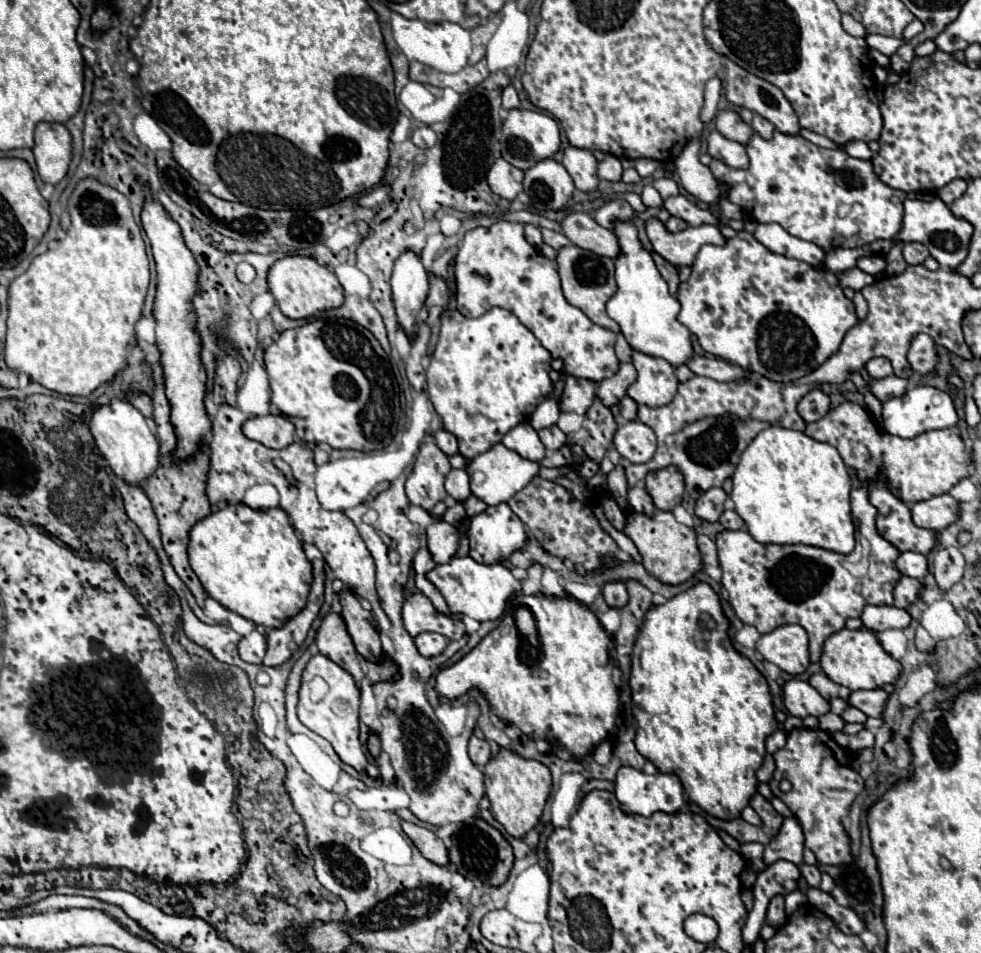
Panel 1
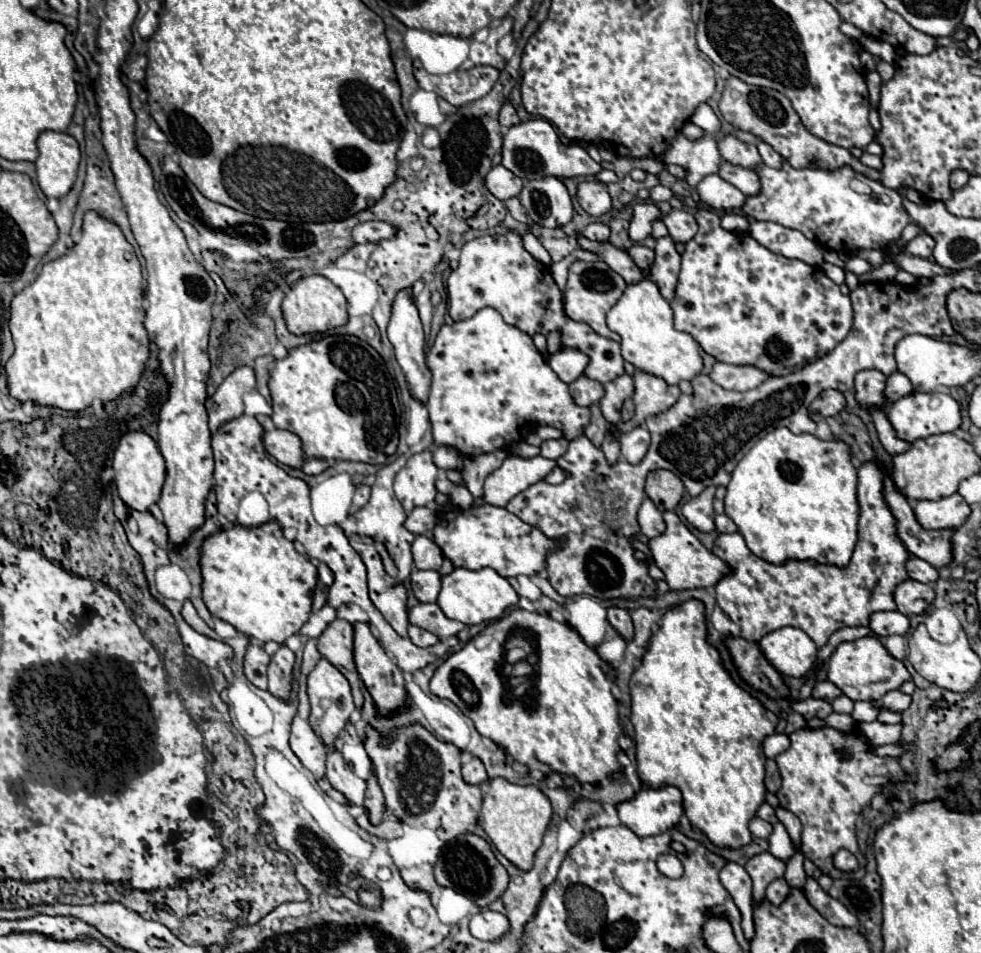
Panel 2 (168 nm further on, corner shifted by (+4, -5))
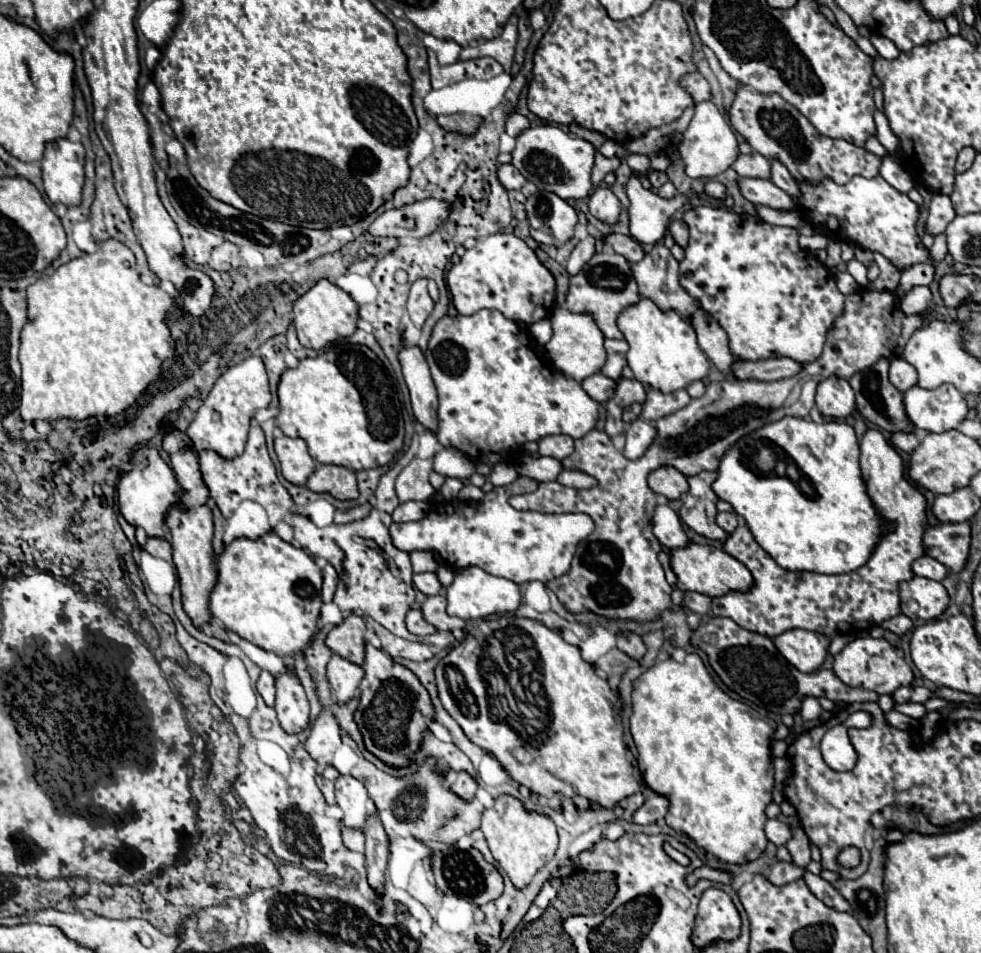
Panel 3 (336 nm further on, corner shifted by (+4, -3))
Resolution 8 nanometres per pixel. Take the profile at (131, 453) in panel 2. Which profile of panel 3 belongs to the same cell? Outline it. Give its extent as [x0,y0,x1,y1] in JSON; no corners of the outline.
[117,447,179,537]

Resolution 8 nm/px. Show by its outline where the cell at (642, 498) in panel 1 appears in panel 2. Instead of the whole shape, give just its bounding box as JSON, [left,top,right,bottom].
[637,499,665,537]

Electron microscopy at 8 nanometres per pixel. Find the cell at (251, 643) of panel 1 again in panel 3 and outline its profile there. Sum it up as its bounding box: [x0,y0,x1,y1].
[257,671,275,707]

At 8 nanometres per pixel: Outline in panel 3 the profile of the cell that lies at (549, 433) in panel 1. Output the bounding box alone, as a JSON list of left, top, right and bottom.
[539,435,573,459]

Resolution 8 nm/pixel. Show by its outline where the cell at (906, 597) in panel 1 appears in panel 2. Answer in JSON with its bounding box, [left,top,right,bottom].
[895,579,935,615]

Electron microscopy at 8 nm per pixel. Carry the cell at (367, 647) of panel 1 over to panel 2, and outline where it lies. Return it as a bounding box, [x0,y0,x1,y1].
[353,623,407,713]

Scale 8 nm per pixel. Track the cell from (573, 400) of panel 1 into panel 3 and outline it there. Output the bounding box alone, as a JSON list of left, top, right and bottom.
[581,373,617,403]

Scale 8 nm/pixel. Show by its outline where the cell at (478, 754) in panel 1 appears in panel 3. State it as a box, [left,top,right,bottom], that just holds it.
[449,773,477,801]

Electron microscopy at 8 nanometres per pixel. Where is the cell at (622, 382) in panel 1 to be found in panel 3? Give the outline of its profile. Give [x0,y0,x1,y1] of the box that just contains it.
[605,379,645,437]

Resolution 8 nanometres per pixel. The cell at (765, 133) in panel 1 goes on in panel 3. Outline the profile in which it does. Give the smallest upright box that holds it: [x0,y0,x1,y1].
[771,161,801,197]

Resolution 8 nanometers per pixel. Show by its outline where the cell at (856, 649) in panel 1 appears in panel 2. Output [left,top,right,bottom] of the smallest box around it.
[827,635,911,701]

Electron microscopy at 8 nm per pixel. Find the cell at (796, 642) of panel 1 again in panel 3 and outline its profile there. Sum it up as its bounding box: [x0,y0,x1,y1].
[775,629,831,673]

